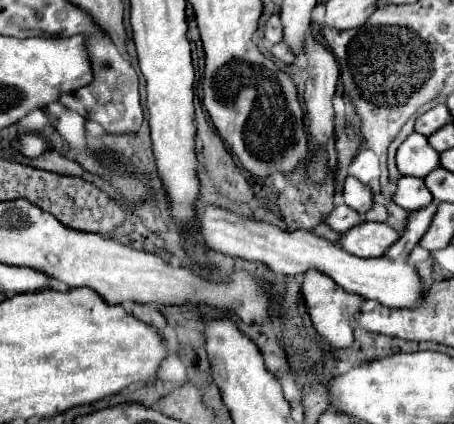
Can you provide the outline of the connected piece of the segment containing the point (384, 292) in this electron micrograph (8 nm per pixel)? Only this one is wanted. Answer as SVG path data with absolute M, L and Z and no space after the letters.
M432 202L430 206L410 212L404 234L380 258L358 258L348 254L346 250L340 250L340 246L336 246L334 242L328 242L326 238L320 238L316 234L308 234L306 230L280 230L274 224L254 222L218 206L206 206L206 212L200 214L198 234L206 248L218 250L228 256L262 262L278 276L302 276L308 270L318 270L330 276L344 290L360 294L366 300L378 300L388 308L414 308L422 300L422 282L416 268L408 264L408 254L428 230L436 206L438 202Z

